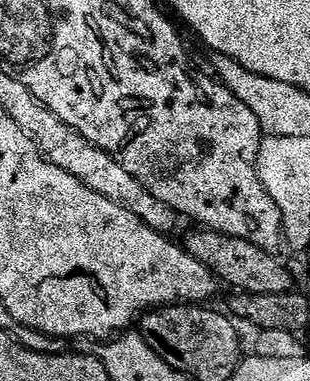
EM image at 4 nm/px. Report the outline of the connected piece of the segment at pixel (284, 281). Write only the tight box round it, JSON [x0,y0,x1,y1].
[182,229,293,295]

